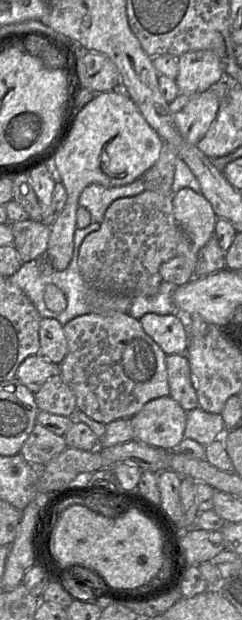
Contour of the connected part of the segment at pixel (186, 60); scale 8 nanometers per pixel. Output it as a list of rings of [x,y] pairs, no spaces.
[[[211,50],[190,51],[178,58],[179,94],[193,95],[211,89],[226,74],[220,58]]]

